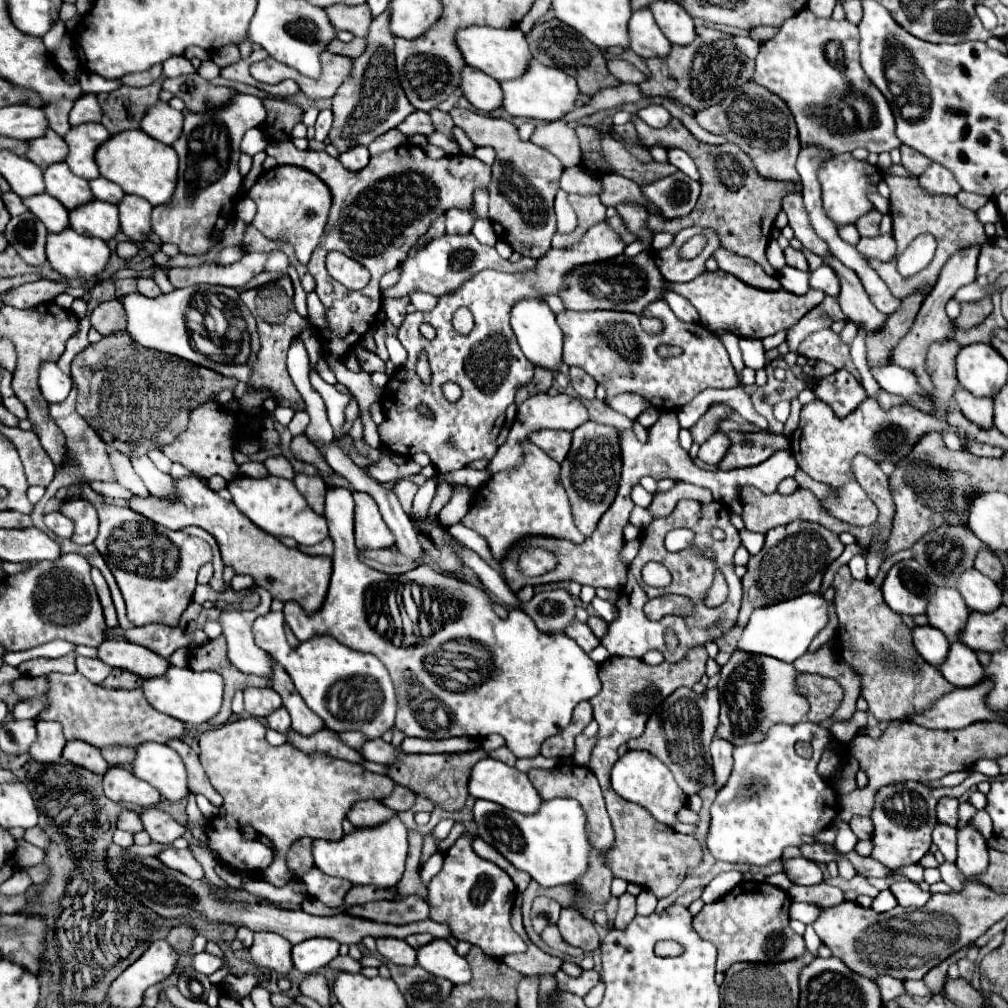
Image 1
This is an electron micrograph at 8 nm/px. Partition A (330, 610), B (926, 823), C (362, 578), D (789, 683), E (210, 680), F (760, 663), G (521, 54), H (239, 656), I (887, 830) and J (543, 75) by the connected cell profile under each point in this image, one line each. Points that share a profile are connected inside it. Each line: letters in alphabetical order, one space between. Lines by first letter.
A C
B I
D F
E
G
H
J

